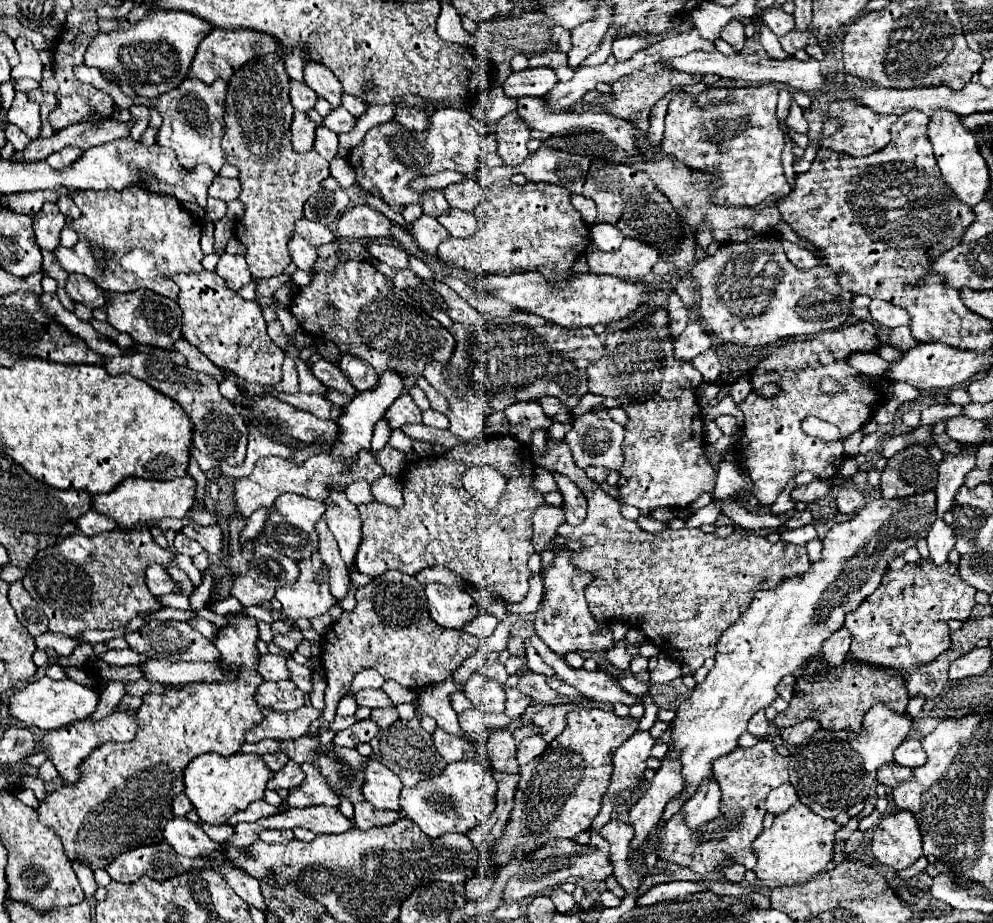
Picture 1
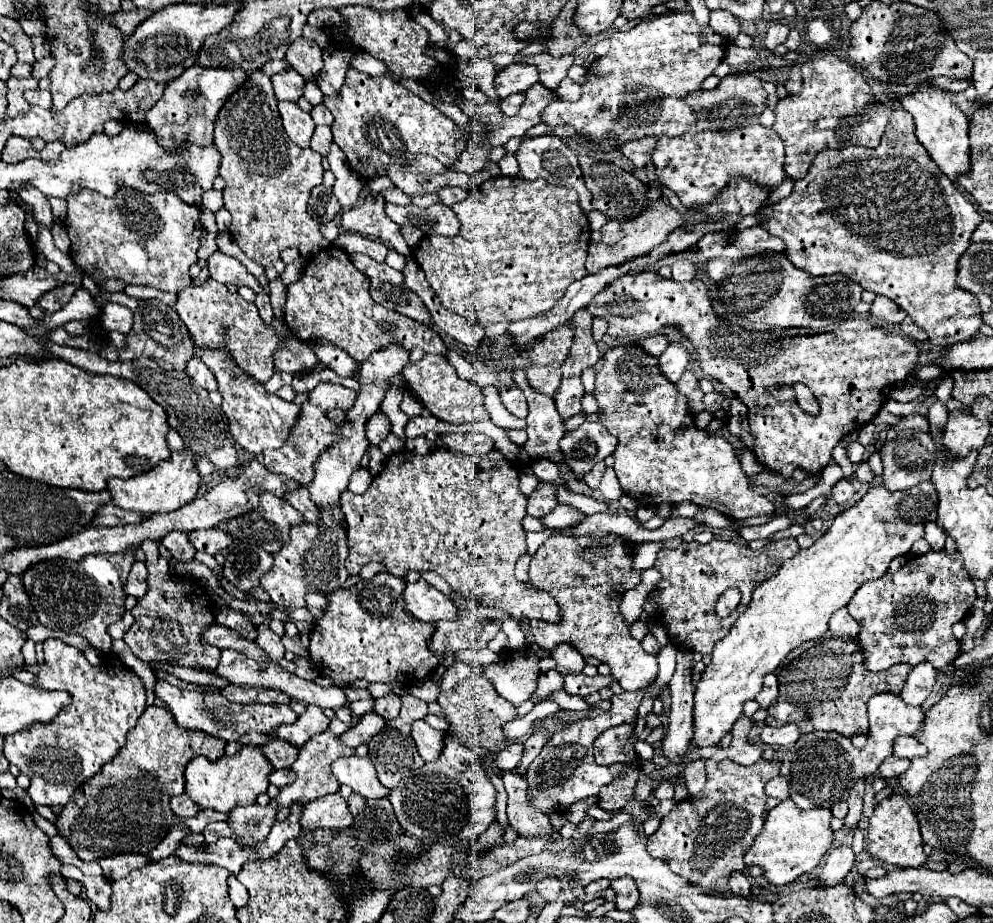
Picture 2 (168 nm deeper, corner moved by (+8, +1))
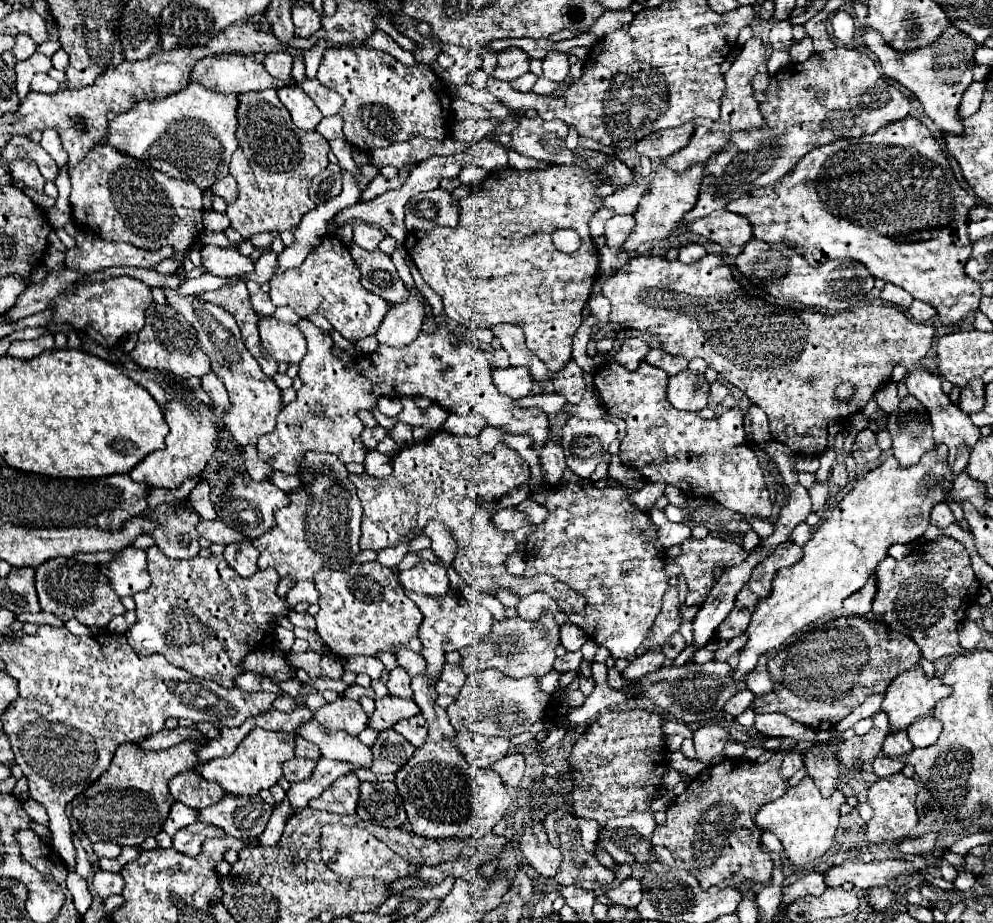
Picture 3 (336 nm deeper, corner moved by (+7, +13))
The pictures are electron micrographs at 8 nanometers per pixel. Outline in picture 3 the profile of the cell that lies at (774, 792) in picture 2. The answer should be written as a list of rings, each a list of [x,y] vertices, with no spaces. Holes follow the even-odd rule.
[[[796,751],[786,753],[786,755],[784,755],[784,761],[782,761],[782,767],[780,767],[782,779],[788,781],[800,767],[802,767],[802,757],[800,757]]]

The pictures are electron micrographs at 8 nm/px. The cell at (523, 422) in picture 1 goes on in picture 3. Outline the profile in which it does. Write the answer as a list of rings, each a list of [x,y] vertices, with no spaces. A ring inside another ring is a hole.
[[[524,367],[494,369],[492,379],[498,391],[508,395],[510,399],[522,399],[526,395],[532,395],[532,389],[534,389],[534,383]]]

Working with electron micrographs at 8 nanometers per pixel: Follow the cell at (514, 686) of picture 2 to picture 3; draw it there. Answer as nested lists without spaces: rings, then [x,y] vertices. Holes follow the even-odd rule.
[[[550,611],[542,615],[542,619],[538,621],[524,621],[520,617],[494,621],[490,635],[486,635],[484,639],[480,639],[478,643],[470,647],[460,649],[460,655],[462,655],[460,667],[466,675],[474,673],[474,665],[478,665],[478,669],[490,669],[490,667],[498,669],[506,677],[512,677],[512,679],[544,677],[546,673],[552,671],[552,663],[556,659],[554,649],[556,645],[560,645],[558,629],[560,625],[554,623],[554,615]]]

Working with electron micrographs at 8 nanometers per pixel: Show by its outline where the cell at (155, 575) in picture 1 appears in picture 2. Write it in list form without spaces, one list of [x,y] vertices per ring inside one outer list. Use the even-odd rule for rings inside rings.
[[[141,561],[133,563],[127,583],[125,583],[125,593],[131,597],[137,597],[137,599],[141,599],[147,593],[147,567],[145,567],[145,563],[141,563]]]

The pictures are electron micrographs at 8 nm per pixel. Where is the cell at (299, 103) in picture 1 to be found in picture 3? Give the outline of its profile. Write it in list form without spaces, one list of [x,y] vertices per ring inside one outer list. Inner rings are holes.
[[[276,51],[276,53],[270,53],[266,55],[266,61],[264,61],[264,67],[266,71],[280,79],[280,81],[290,81],[292,79],[292,55],[286,53],[286,51]]]

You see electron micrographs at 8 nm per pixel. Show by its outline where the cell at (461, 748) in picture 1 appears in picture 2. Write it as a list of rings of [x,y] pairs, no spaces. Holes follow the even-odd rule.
[[[415,721],[411,725],[411,735],[415,741],[415,747],[423,761],[433,761],[439,757],[439,751],[443,747],[443,733],[433,729],[427,721]]]

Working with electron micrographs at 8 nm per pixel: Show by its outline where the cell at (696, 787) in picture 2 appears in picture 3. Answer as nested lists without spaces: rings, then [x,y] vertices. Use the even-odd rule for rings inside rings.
[[[722,725],[712,727],[700,727],[694,733],[694,749],[696,749],[696,761],[708,763],[712,757],[724,751],[724,743],[728,741],[728,731]]]

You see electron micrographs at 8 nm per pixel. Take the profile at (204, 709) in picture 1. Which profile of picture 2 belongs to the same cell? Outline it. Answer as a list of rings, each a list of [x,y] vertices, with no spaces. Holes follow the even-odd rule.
[[[155,705],[147,707],[143,715],[139,717],[137,725],[129,731],[127,741],[119,749],[119,753],[109,763],[105,763],[99,775],[87,779],[87,783],[83,783],[75,791],[71,801],[63,807],[55,823],[59,833],[67,839],[71,849],[83,861],[97,861],[101,857],[109,857],[117,853],[143,853],[145,855],[149,849],[157,847],[163,841],[163,837],[169,833],[171,825],[175,823],[175,815],[169,807],[169,799],[185,791],[183,771],[187,763],[199,755],[207,757],[209,761],[217,761],[219,757],[225,755],[225,741],[215,739],[201,731],[185,731],[175,723],[171,711],[157,709]]]

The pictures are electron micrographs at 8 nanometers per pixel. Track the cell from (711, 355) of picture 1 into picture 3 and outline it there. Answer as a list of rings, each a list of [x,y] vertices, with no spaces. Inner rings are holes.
[[[682,371],[668,381],[668,401],[680,411],[702,411],[708,405],[710,385],[702,373]]]

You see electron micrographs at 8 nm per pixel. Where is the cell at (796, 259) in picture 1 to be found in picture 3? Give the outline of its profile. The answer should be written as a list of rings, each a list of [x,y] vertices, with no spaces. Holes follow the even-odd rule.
[[[714,211],[712,215],[706,215],[706,219],[698,219],[690,229],[722,247],[744,245],[752,239],[750,221],[730,211]]]

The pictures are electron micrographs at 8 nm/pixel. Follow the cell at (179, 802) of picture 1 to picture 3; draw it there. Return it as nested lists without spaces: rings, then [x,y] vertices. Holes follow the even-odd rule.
[[[194,769],[176,775],[168,783],[168,787],[176,801],[180,801],[188,807],[198,807],[198,809],[206,809],[206,807],[214,805],[222,795],[226,795],[216,783],[202,779]]]

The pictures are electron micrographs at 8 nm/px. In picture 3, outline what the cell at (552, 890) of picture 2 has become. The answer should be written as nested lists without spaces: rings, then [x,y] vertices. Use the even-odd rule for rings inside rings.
[[[526,827],[520,835],[520,849],[526,857],[526,861],[536,869],[538,875],[552,879],[562,863],[562,855],[556,847],[550,845],[546,831],[538,827]]]

